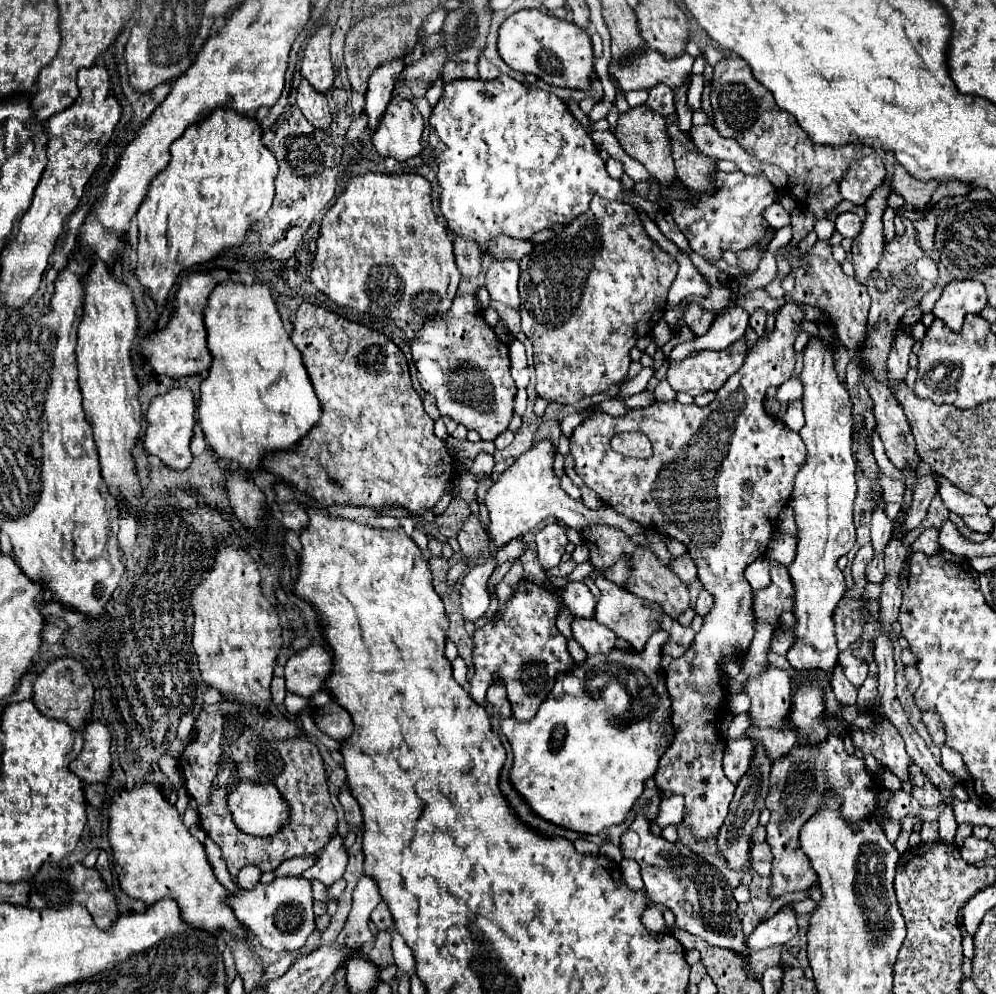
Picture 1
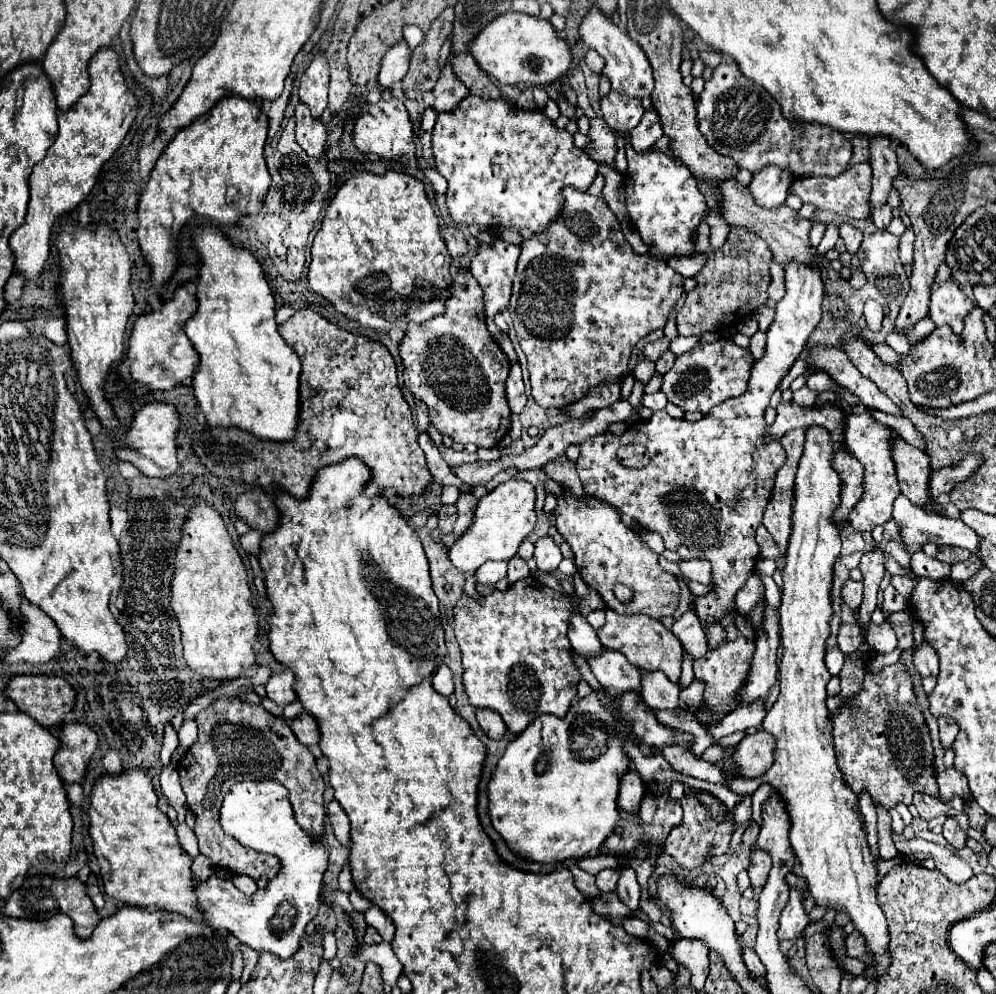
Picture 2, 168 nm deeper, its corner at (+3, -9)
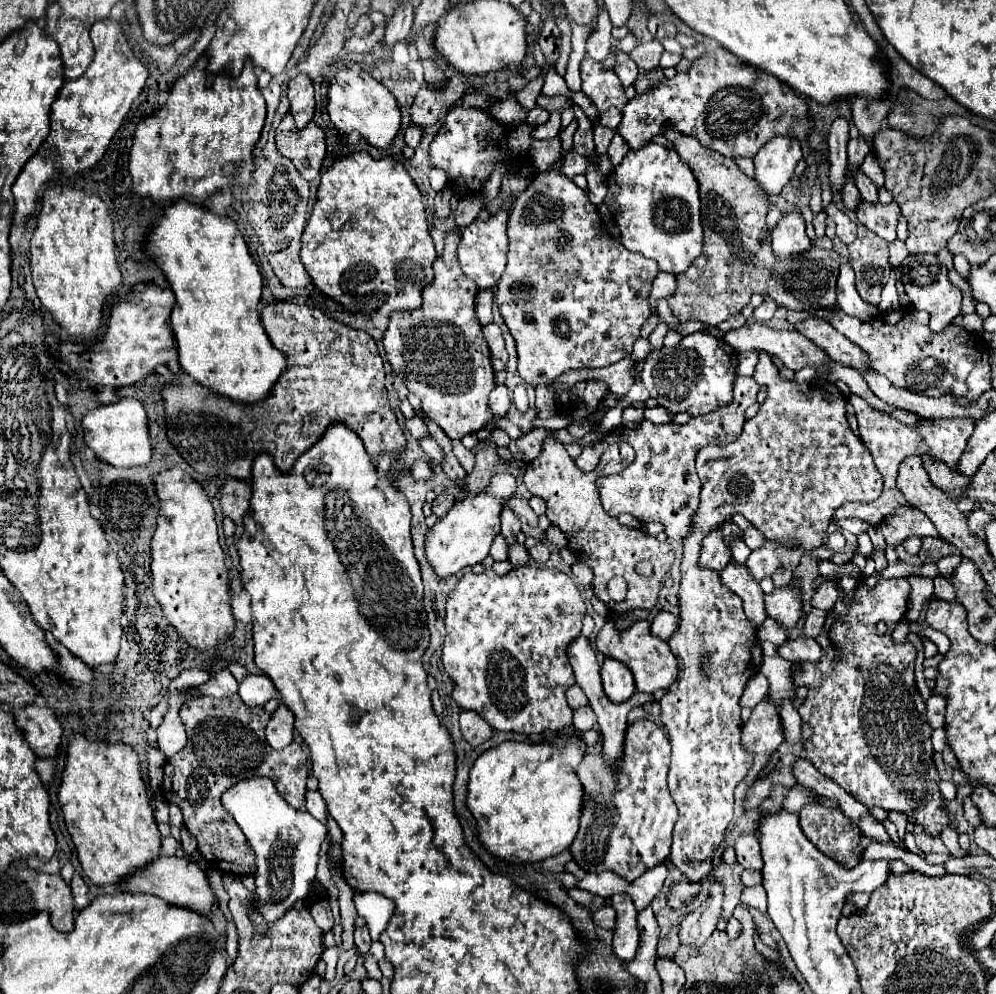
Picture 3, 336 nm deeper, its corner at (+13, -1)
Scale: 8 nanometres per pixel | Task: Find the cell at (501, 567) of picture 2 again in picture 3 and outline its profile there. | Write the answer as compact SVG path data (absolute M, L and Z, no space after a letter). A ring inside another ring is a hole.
M502 534L498 536L498 540L494 540L494 544L492 544L492 548L490 548L490 556L492 556L496 562L508 560L508 548L506 548L506 540L502 538Z

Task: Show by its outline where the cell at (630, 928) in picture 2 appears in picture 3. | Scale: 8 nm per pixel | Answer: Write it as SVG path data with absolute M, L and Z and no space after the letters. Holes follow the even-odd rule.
M604 906L604 908L596 910L596 912L592 912L592 916L594 916L594 922L596 922L598 926L602 926L602 928L610 928L610 930L614 928L616 912L614 912L612 906Z

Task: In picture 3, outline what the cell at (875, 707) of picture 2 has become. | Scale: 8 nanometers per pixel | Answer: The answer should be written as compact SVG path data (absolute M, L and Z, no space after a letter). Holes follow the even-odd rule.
M892 578L892 580L880 580L876 584L876 588L872 592L866 590L864 584L858 584L856 586L856 596L852 600L850 606L844 606L842 604L842 592L840 592L840 600L834 604L834 608L828 612L828 620L824 624L824 630L820 632L820 636L816 638L818 644L822 646L822 658L818 664L810 664L810 662L800 662L802 666L802 672L800 674L794 674L794 680L798 686L808 686L810 692L808 692L808 700L806 704L798 710L802 720L806 724L812 726L812 738L810 742L806 744L806 758L824 774L824 776L830 776L830 780L834 780L838 786L842 786L850 796L854 796L856 800L860 800L862 804L866 806L882 806L886 810L898 810L898 812L906 812L910 814L910 822L914 824L922 824L924 830L930 834L930 836L938 836L942 828L946 826L954 826L952 820L948 818L948 812L944 812L944 800L940 796L940 790L938 790L938 772L936 772L936 766L932 762L932 754L934 754L934 748L932 748L932 728L926 720L926 704L920 696L920 692L916 690L916 682L914 682L914 658L916 658L916 650L912 644L908 642L902 642L902 644L894 644L892 638L890 638L890 626L896 626L896 622L906 614L906 608L908 608L908 600L910 600L910 592L912 592L912 586L908 584L906 578ZM878 622L886 622L888 626L888 634L886 636L878 636L876 634L876 624Z

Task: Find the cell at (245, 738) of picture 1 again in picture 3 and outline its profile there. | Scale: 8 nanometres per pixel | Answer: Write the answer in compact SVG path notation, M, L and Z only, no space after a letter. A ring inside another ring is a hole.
M194 696L182 704L180 718L186 726L188 742L164 764L164 798L182 808L184 826L196 838L198 850L214 868L246 876L256 872L254 852L238 824L222 808L220 796L232 784L258 774L270 778L276 784L278 794L292 808L300 810L306 804L308 756L298 742L292 742L282 750L274 750L266 744L264 728L272 714L262 706L246 708L238 696L228 704L224 702L226 700L214 700L210 696Z

